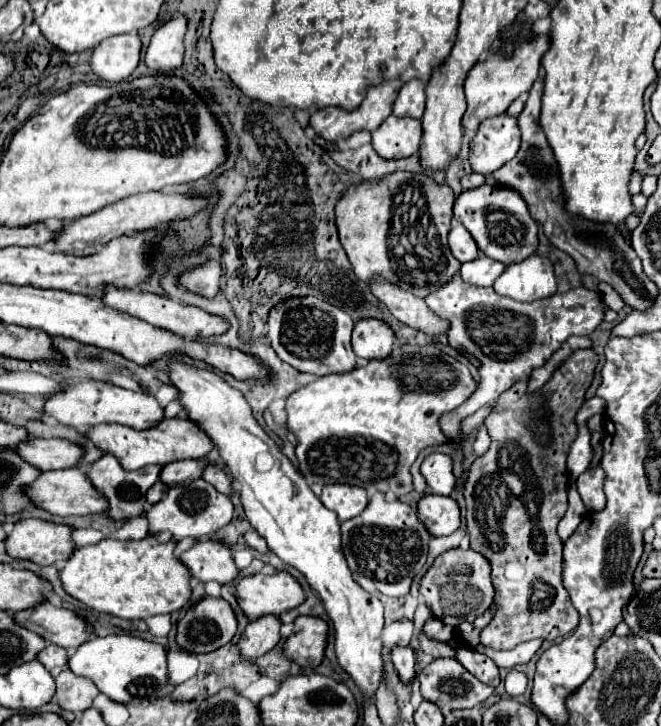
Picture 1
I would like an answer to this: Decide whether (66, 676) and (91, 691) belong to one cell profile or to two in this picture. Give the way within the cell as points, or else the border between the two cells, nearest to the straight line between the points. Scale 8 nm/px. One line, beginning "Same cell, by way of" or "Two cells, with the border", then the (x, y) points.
Same cell, by way of (79, 684)

